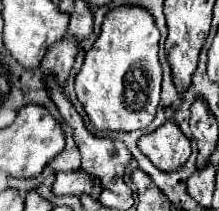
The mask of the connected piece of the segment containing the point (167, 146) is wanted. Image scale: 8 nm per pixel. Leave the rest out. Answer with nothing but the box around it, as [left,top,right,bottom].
[139,121,191,171]

